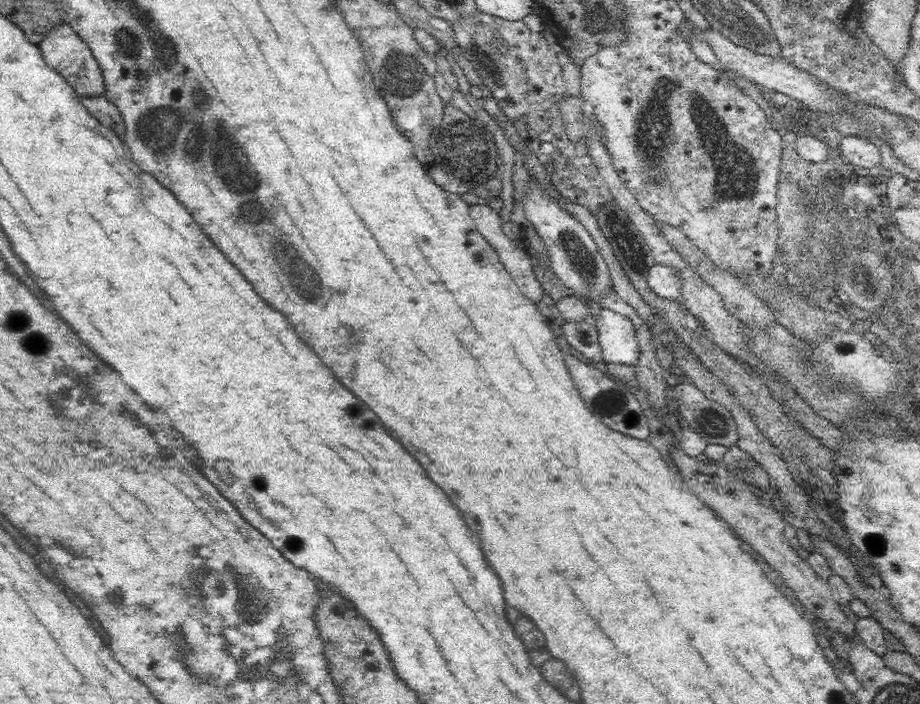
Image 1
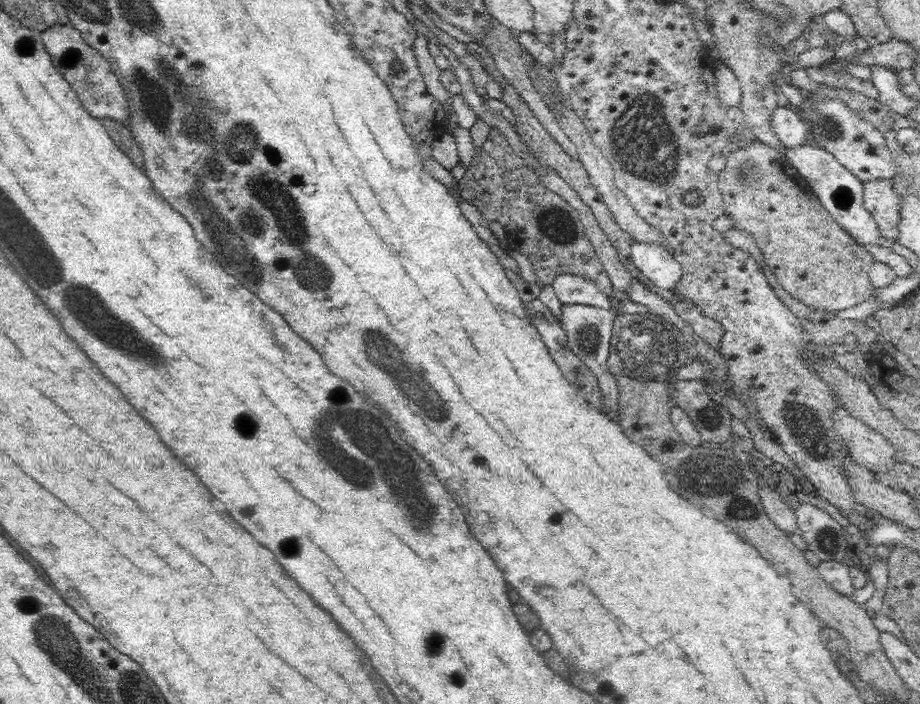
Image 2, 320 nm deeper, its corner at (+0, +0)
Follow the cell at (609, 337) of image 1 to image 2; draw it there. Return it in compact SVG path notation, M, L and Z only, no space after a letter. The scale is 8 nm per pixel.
M561 304L562 316L559 318L559 322L567 334L569 347L584 364L587 364L590 371L596 375L599 389L602 393L603 406L613 410L613 412L618 412L619 388L616 377L609 372L607 366L612 342L612 329L618 311L616 309L600 309L580 304Z

